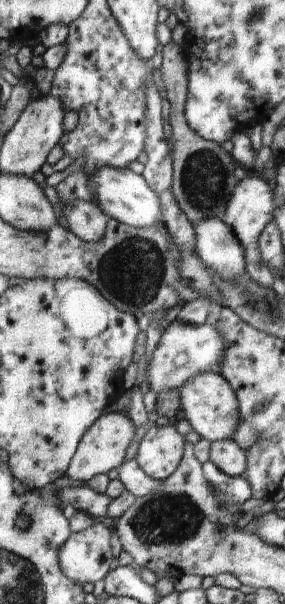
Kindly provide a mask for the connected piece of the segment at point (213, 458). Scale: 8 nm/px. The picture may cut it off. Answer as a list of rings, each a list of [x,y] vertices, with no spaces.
[[[227,439],[211,444],[209,461],[217,465],[226,475],[240,477],[246,469],[247,457],[233,439]]]

